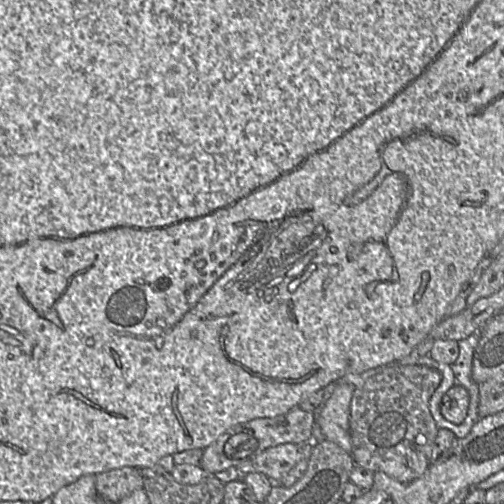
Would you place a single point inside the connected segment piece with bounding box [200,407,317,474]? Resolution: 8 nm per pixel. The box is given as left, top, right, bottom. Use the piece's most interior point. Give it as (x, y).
(243, 442)

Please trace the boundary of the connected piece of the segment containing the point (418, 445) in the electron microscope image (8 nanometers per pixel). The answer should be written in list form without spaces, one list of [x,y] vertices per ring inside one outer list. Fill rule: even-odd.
[[[426,365],[392,366],[355,389],[349,417],[355,465],[384,472],[404,484],[420,478],[431,464],[433,445],[440,430],[429,410],[429,401],[441,379],[437,369]]]

